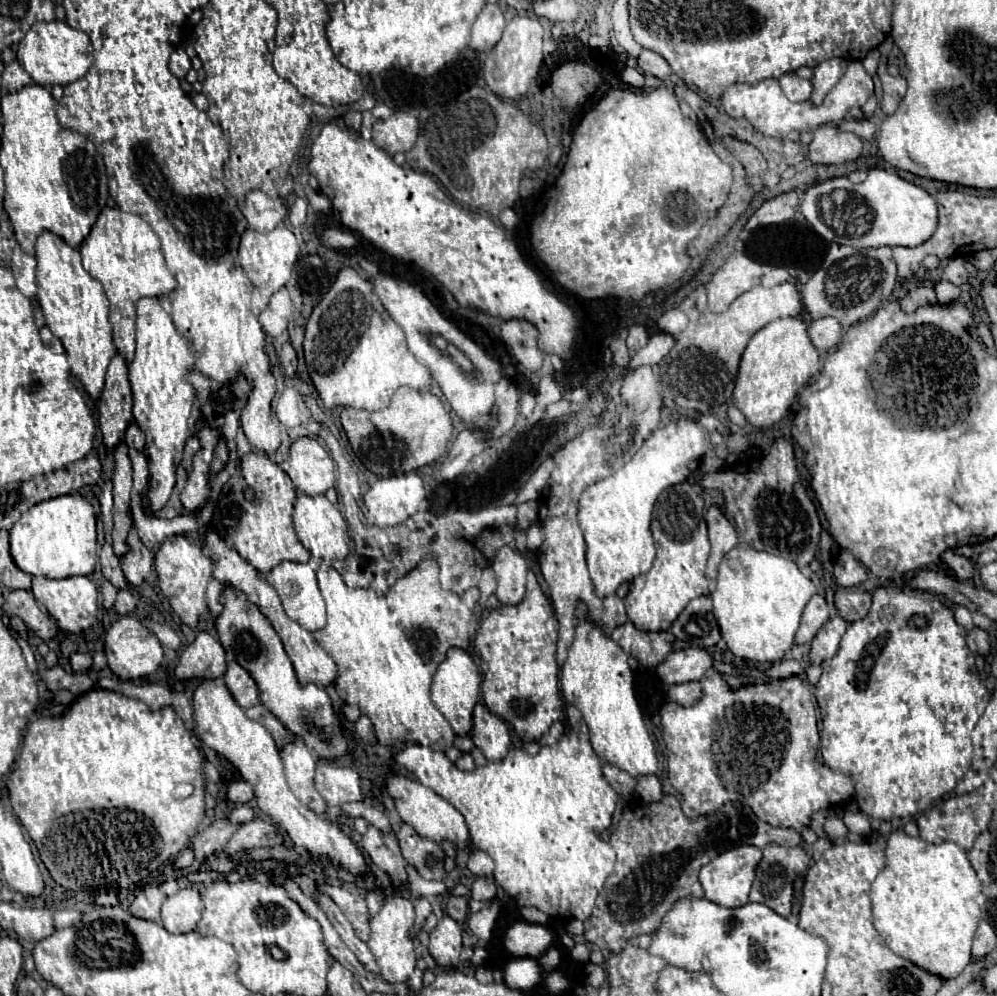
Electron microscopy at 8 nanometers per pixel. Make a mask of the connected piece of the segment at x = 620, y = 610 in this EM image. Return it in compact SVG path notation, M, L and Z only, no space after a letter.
M609 595L603 599L603 627L615 629L627 621L623 601L617 595Z

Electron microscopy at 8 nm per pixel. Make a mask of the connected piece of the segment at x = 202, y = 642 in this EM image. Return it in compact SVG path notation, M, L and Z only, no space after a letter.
M199 633L197 639L185 647L174 670L175 679L215 679L225 673L225 651L209 633Z

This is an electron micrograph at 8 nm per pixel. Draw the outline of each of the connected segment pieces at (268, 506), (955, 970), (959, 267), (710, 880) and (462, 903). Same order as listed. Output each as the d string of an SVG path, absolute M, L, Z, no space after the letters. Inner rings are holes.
M247 453L241 459L241 473L229 495L229 503L237 505L239 517L223 519L223 523L227 527L231 547L261 573L269 573L281 561L307 563L311 557L293 529L293 501L295 487L291 479L265 453Z
M903 831L891 833L887 847L887 867L877 875L871 887L873 925L883 937L885 945L903 959L909 959L917 967L937 975L939 979L955 979L971 963L971 941L981 917L979 895L981 881L977 879L967 853L951 841L931 845L921 839L913 839Z
M953 257L949 263L947 263L947 267L945 267L945 271L943 271L943 279L947 279L947 281L951 281L953 285L963 285L967 279L969 279L969 273L967 273L967 269L965 269L966 259L962 257Z
M741 845L741 847L729 849L725 853L721 853L719 857L715 857L713 861L709 861L705 867L701 867L701 873L699 873L699 881L703 885L705 899L713 901L721 907L741 907L741 905L745 905L759 861L761 861L761 849L757 849L753 845Z
M449 897L449 901L447 901L447 913L463 925L465 919L467 919L467 915L469 915L467 897Z

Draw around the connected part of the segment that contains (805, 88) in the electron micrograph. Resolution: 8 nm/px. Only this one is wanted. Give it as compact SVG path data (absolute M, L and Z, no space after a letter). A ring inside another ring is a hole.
M785 73L785 75L779 79L779 83L781 83L781 89L783 89L785 97L791 99L791 101L805 101L805 99L811 97L811 91L813 91L811 81L801 79L801 77L795 75L795 73Z

